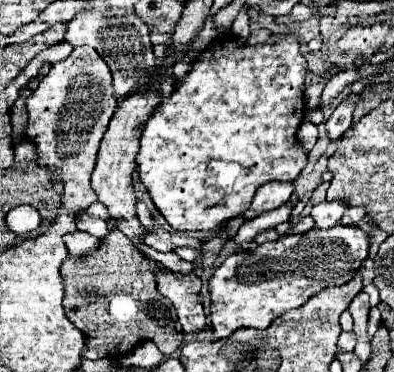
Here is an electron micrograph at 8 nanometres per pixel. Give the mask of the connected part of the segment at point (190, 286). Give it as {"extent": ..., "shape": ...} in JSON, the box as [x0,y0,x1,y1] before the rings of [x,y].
{"extent":[158,274,206,334],"shape":[[[162,274],[158,276],[158,292],[166,296],[176,312],[186,334],[196,334],[206,328],[206,314],[198,302],[200,278],[198,274]]]}

